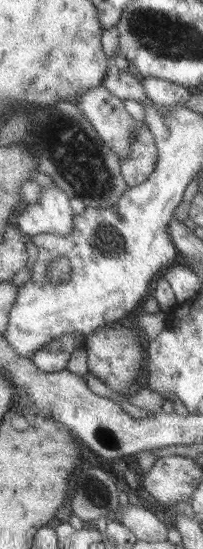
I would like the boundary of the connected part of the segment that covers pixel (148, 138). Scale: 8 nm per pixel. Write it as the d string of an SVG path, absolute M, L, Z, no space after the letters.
M140 123L131 141L129 155L120 159L121 174L128 187L139 186L157 166L158 150L155 137L147 123Z

